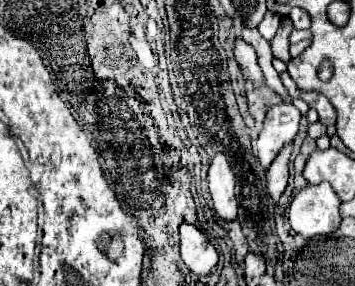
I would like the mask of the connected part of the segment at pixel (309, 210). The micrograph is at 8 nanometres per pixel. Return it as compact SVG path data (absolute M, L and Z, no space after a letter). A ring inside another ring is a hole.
M329 182L305 186L289 206L289 224L303 238L331 234L339 228L339 196Z

